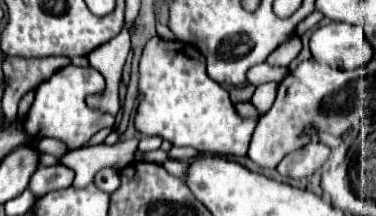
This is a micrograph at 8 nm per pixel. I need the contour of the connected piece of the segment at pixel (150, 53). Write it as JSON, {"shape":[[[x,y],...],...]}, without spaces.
{"shape":[[[160,37],[150,39],[140,61],[140,94],[142,101],[138,105],[134,123],[142,135],[148,135],[148,137],[158,135],[162,139],[168,139],[176,147],[184,145],[184,147],[192,147],[196,151],[206,151],[206,153],[220,153],[228,157],[246,155],[258,119],[246,119],[238,115],[238,111],[234,109],[228,97],[228,91],[208,77],[204,55],[194,45],[184,41],[164,41]]]}

